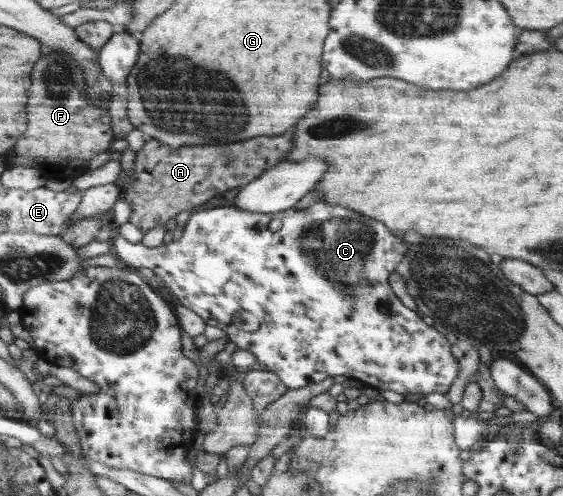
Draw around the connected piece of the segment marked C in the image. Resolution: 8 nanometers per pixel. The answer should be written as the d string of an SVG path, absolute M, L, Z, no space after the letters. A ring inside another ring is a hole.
M318 201L312 207L306 209L288 208L284 211L276 211L272 216L266 213L256 213L256 211L242 211L234 205L217 206L214 208L201 207L197 208L189 216L189 219L184 226L182 237L170 243L163 243L158 247L148 248L142 242L128 242L121 234L118 233L115 227L115 234L110 239L109 254L118 257L120 262L132 269L140 267L148 267L152 269L155 275L159 276L165 287L170 288L170 291L176 295L176 299L190 311L194 311L202 317L206 325L212 325L222 329L228 339L232 343L236 343L238 348L250 351L256 355L258 363L264 365L268 371L279 376L288 389L298 389L312 384L323 382L328 378L342 379L353 378L354 380L363 381L365 384L380 389L390 389L407 397L407 393L443 393L446 394L450 389L452 382L458 376L458 363L456 359L450 355L450 343L446 341L446 337L442 337L440 332L430 325L426 325L426 321L422 321L412 308L405 305L399 296L392 291L390 276L396 272L396 267L404 259L408 245L398 239L396 235L392 235L380 221L368 219L360 213L354 213L350 209L338 207L338 205L326 205L322 201ZM236 311L250 311L260 322L260 327L257 331L246 332L240 330L232 323L232 317Z

